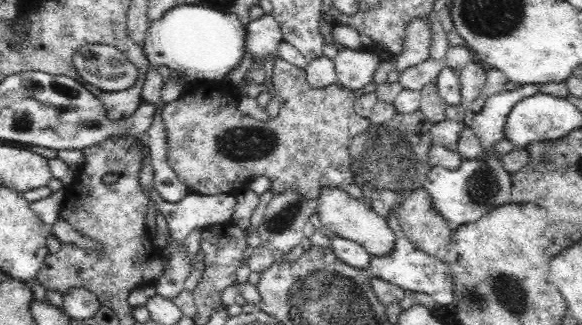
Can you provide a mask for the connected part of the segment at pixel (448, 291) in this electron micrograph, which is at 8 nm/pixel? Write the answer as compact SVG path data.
M392 214L386 219L388 226L394 231L394 248L390 250L389 254L376 256L372 259L370 266L366 269L370 276L396 284L405 291L428 294L432 301L440 306L454 304L454 266L418 250L418 247L414 246L409 238L406 238L396 214Z

